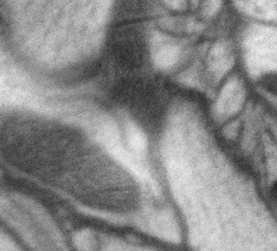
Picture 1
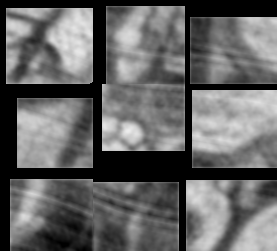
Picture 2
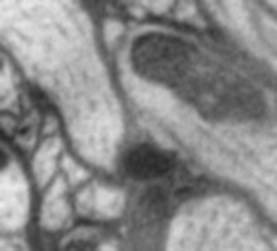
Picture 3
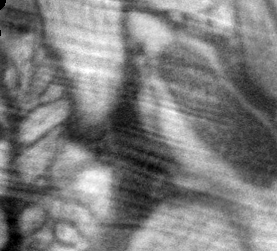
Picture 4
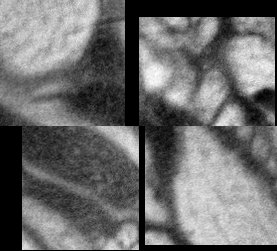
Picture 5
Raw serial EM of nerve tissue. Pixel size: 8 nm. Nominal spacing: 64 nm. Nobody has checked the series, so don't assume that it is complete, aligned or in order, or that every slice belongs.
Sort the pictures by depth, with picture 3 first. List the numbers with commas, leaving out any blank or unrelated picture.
3, 1, 4, 5, 2

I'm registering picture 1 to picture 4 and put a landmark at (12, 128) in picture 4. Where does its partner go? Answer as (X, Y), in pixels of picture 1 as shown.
(249, 89)

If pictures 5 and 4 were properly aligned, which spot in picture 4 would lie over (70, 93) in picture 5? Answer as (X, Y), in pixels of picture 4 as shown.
(177, 171)

